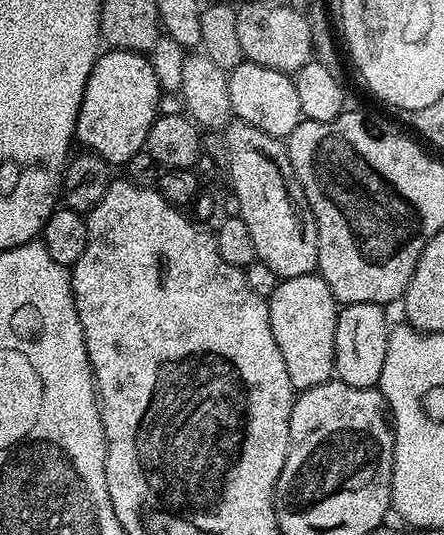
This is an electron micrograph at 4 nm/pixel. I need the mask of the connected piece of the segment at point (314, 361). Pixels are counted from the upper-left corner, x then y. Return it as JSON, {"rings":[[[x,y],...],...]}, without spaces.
{"rings":[[[309,273],[279,280],[276,291],[268,299],[268,304],[272,323],[272,339],[276,339],[276,347],[280,347],[280,356],[284,359],[284,367],[288,367],[288,379],[294,390],[311,389],[331,380],[335,376],[334,344],[336,343],[336,323],[340,305],[334,300],[325,279],[320,275]]]}

